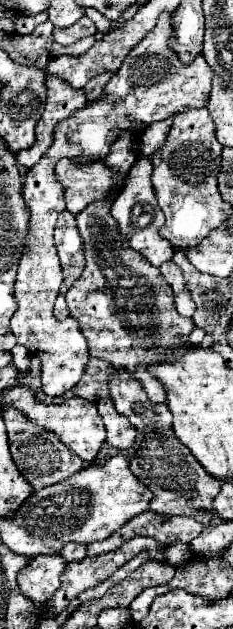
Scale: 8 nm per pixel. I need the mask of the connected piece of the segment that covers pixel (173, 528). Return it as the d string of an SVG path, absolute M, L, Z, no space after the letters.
M146 511L146 513L140 513L138 517L132 517L128 521L128 525L120 527L116 533L112 533L110 541L100 541L100 543L88 545L88 555L100 555L100 553L118 549L124 541L138 537L138 535L150 535L156 541L160 541L162 545L170 545L176 539L190 543L202 529L204 529L204 525L196 523L192 517L164 519L162 515L158 515L154 511Z

